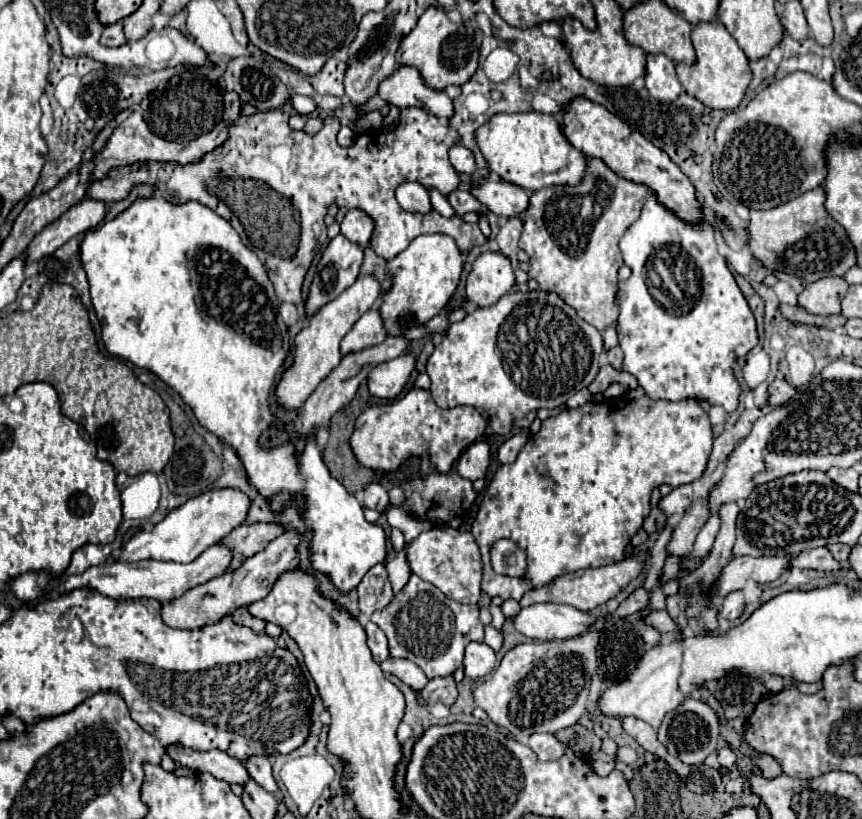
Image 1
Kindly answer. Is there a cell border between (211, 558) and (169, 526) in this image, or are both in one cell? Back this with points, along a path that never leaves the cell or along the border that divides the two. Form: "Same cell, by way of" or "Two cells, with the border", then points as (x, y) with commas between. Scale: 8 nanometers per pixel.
Two cells, with the border (115, 561), (129, 563), (153, 559), (189, 563), (193, 562), (195, 558), (198, 558), (213, 544), (221, 543)

